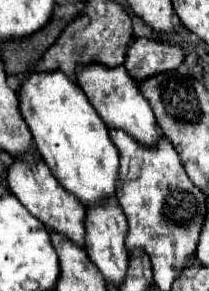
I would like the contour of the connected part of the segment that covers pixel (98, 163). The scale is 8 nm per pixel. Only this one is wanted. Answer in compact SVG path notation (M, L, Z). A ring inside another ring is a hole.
M53 71L49 75L29 75L29 79L21 83L17 95L19 111L33 135L35 147L57 181L83 205L93 205L115 195L119 179L117 147L79 85L67 75L61 75L61 71Z

